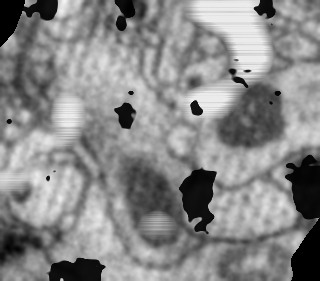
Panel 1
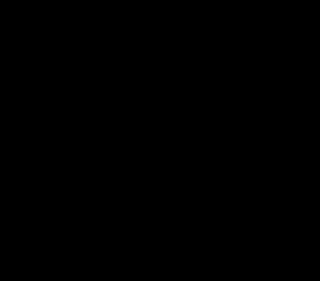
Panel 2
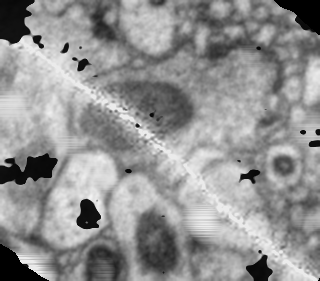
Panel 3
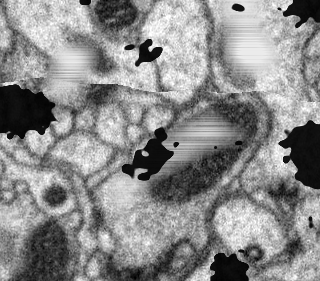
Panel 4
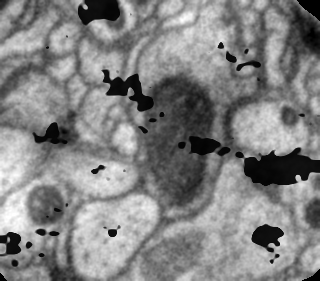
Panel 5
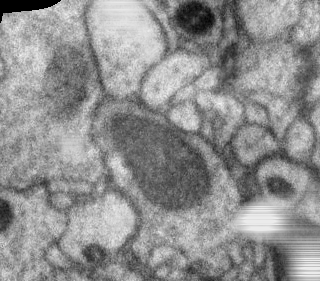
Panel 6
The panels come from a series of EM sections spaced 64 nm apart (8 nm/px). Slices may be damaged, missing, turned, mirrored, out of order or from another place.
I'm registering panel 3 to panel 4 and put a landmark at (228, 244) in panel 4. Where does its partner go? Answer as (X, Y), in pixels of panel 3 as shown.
(175, 23)

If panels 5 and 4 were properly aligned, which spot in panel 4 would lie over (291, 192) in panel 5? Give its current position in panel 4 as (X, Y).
(305, 204)

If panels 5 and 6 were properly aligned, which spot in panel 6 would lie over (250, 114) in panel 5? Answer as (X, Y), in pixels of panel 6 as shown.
(117, 226)

